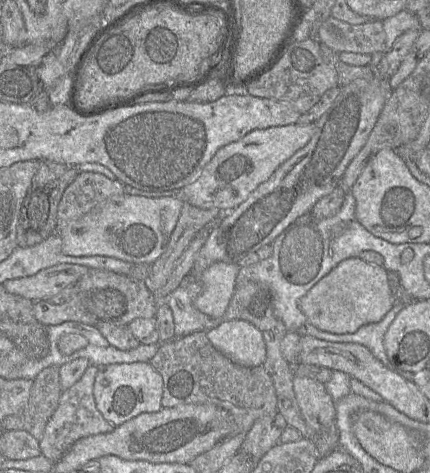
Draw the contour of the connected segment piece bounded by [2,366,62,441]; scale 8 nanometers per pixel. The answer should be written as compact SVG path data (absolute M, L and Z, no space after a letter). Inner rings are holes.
M59 367L43 369L34 379L26 407L3 419L3 431L24 430L40 441L48 421L58 407L61 392Z

